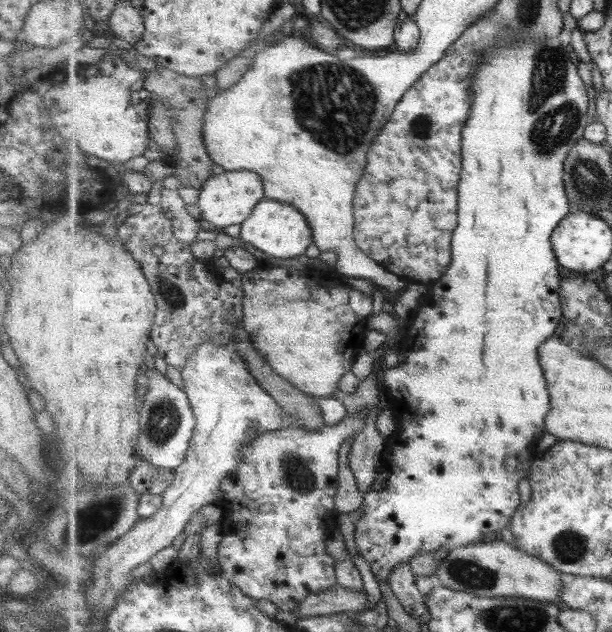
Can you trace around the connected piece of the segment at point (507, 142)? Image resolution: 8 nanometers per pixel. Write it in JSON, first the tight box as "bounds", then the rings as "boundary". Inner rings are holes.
{"bounds":[354,37,592,583],"boundary":[[[558,37],[554,39],[530,39],[530,41],[512,41],[485,51],[483,58],[475,69],[475,77],[471,85],[473,95],[470,118],[463,129],[464,145],[464,175],[460,181],[460,221],[454,233],[453,258],[451,266],[435,283],[428,287],[430,303],[418,311],[418,327],[414,325],[414,335],[418,335],[416,347],[410,351],[410,363],[400,367],[387,368],[384,385],[390,398],[390,409],[396,421],[400,415],[408,417],[410,423],[416,423],[414,415],[418,417],[418,431],[416,429],[400,429],[396,435],[400,441],[398,445],[386,445],[384,450],[385,463],[381,467],[377,480],[373,483],[369,493],[365,493],[365,502],[362,505],[364,514],[355,521],[354,537],[358,552],[367,561],[372,573],[376,575],[378,583],[389,581],[389,575],[399,563],[410,562],[416,554],[423,551],[435,552],[440,548],[447,551],[464,547],[476,542],[493,540],[493,535],[501,529],[509,528],[512,519],[519,509],[520,493],[518,483],[522,479],[529,479],[531,468],[536,459],[536,445],[540,437],[547,433],[547,417],[552,411],[551,393],[548,390],[547,376],[544,373],[539,358],[539,347],[548,341],[552,334],[560,334],[563,320],[563,302],[560,297],[561,281],[564,273],[559,259],[555,254],[552,236],[567,215],[573,211],[568,191],[564,184],[565,159],[576,142],[585,134],[585,129],[592,122],[588,115],[590,97],[586,83],[578,73],[578,64],[570,48],[562,43]]]}

